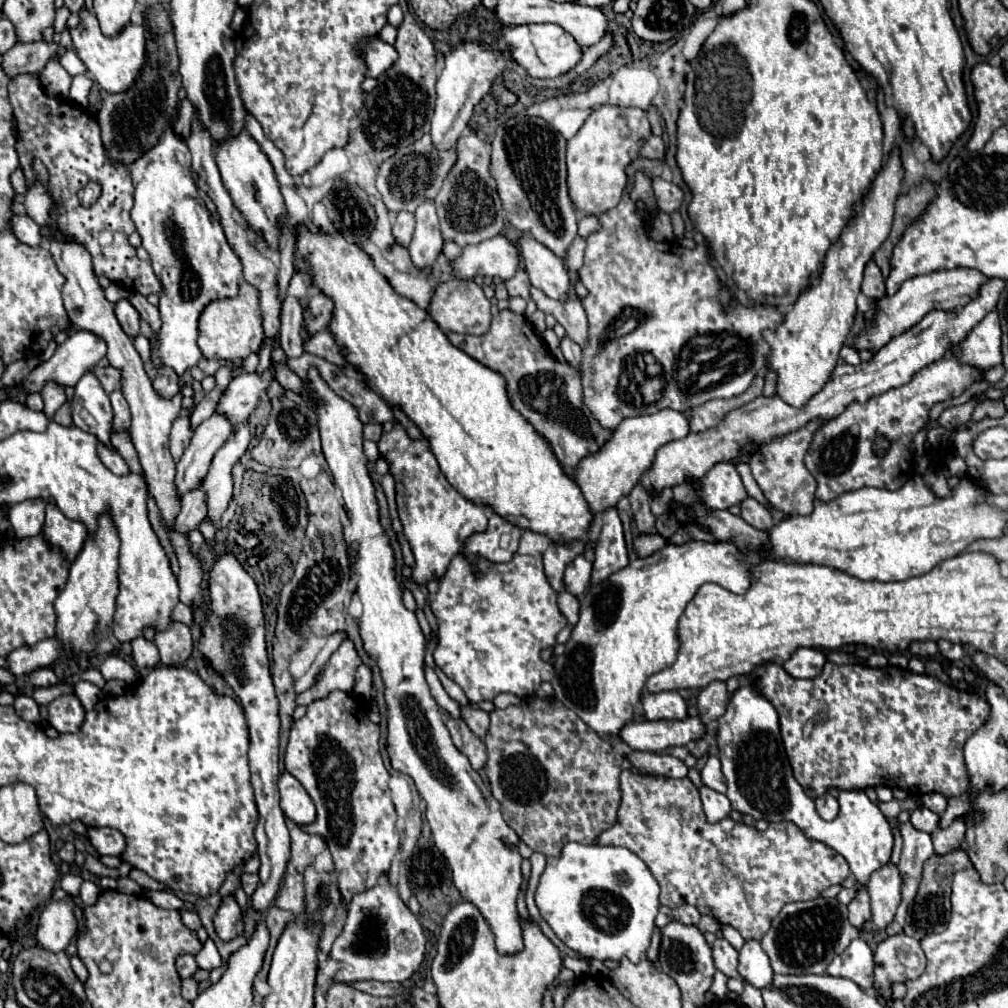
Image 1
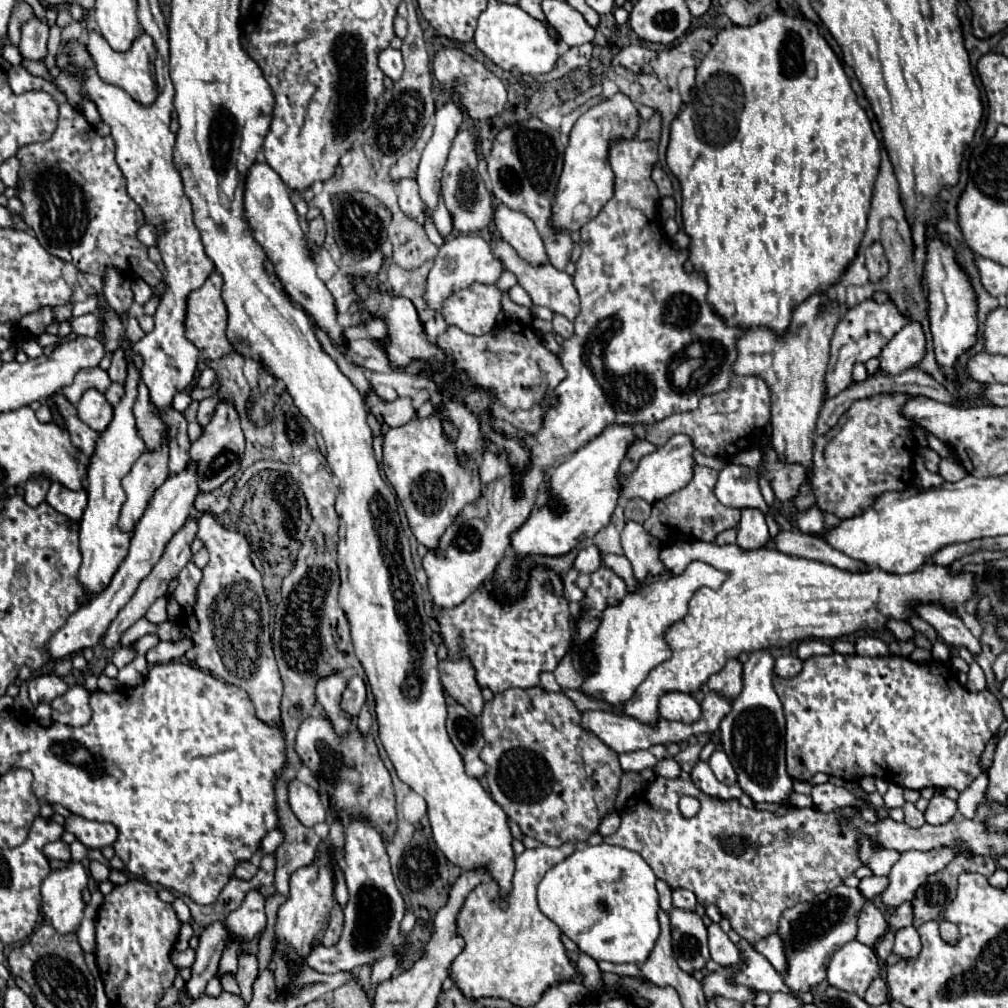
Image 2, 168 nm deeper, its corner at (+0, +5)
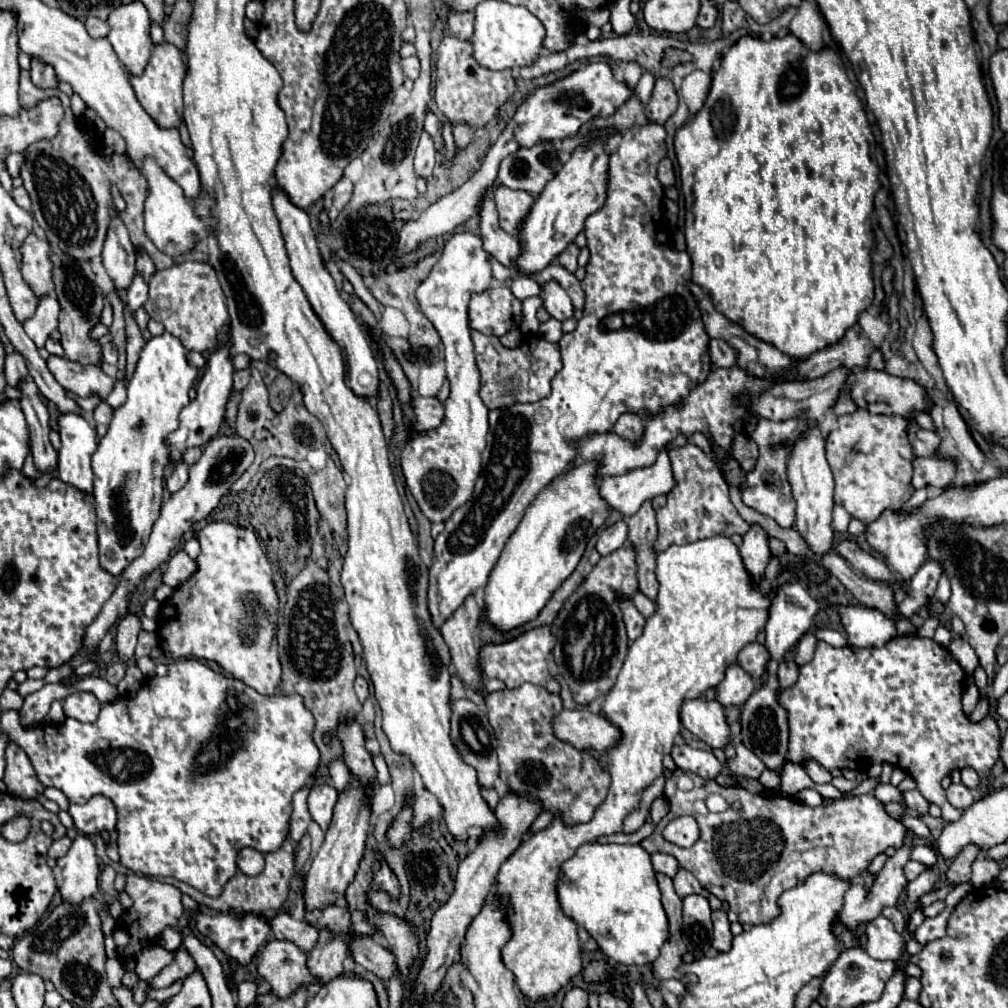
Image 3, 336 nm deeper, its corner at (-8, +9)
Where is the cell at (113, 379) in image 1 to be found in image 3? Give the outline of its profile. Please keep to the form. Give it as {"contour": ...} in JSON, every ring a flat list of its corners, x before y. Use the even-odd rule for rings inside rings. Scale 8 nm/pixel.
{"contour":[[51,355,47,359,47,367,63,389,79,397,99,393,105,399,115,385,115,379,111,379,101,367,83,367,79,363,69,361,67,357]]}

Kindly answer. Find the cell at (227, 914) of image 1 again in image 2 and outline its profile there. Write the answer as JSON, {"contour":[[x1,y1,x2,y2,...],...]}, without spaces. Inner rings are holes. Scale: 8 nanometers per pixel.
{"contour":[[223,921,211,923,203,929,203,933,199,935,199,947,197,947,197,959,191,967,193,975,191,979,185,983,185,991,197,999,199,995,205,993,205,985,207,981,217,975,219,969,219,959,223,955,225,943,229,939,229,931,225,927]]}

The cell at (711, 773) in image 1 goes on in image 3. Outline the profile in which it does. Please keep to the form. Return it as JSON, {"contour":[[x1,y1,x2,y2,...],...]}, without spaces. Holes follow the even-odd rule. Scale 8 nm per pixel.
{"contour":[[737,745,737,757,725,761,725,771,731,775,745,775,757,779,765,771,765,763,753,755,745,745]]}

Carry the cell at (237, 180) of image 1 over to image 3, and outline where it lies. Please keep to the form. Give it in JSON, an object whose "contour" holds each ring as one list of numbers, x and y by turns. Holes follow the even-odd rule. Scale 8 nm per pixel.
{"contour":[[277,187,273,191,273,207,275,207,275,215,281,223,281,233,283,233,283,239,285,239,287,255,291,259,293,275,299,281,299,285,303,287,313,311,317,313,317,317,323,323,325,331,331,335,331,339,341,349,341,357,343,357,343,363,345,363,345,383,347,383,347,387,359,397,367,397,367,399,377,397,379,395,379,365,377,365,375,353,371,349,371,341,369,341,367,333,363,331,361,323,357,321,357,317,353,315,353,311,349,309,349,305,345,303,345,299,341,297,341,291,337,289,331,273,323,265,321,251,317,247,317,237,315,237,315,233,309,225,307,213,303,209,295,207,287,199,287,195]]}

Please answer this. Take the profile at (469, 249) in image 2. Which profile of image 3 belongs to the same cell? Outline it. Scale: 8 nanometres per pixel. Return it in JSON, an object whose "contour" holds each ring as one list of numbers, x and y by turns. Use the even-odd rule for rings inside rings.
{"contour":[[455,233,447,241,439,263,417,287,421,311,433,323,443,341,447,377,451,381,451,395,445,401,443,423,433,431,417,433,417,437,409,441,401,453,401,467,407,487,431,523,447,521,451,513,471,497,475,479,481,471,481,453,485,449,485,435,489,429,489,409,479,397,479,371,473,353,467,307,471,295,485,291,491,281,489,255,483,251,481,239,473,233]]}

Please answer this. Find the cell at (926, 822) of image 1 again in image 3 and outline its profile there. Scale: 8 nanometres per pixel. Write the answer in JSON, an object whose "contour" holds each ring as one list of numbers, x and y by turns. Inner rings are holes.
{"contour":[[951,783,947,787,947,799,957,809,967,809,975,801,973,793,963,783]]}

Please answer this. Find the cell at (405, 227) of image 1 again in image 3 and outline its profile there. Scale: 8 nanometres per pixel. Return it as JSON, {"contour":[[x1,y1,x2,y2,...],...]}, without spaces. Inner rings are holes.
{"contour":[[423,131,417,153,415,153,415,171,419,177,429,177,433,173,435,155,437,155,437,151,433,147,433,137,427,131]]}

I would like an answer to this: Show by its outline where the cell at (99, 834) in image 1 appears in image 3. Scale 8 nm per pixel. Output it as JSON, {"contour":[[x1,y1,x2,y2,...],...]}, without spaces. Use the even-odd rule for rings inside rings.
{"contour":[[93,795,83,805,71,805,69,807,69,815,73,817,75,827,79,831,83,831,85,835,101,833,103,829,113,831,115,823,117,823,115,805,105,795]]}

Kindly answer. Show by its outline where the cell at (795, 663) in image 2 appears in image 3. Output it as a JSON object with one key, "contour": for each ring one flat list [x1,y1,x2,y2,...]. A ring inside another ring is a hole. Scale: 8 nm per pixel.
{"contour":[[789,661,789,663,779,663,779,669,777,669,779,689,791,687,791,685,797,681,797,675,799,675,799,667,797,667,793,661]]}

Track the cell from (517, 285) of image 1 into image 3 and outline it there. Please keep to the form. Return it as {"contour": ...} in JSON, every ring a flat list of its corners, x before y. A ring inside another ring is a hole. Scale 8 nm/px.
{"contour":[[489,259,489,263,491,263,491,269,493,269,493,277,497,281,509,281,511,279,511,269,509,267,501,265,497,259]]}

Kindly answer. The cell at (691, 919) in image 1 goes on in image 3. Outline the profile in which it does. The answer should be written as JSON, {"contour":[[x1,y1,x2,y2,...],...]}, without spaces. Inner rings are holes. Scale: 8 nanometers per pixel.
{"contour":[[679,869,677,875,673,877,673,883,675,883,675,891,679,897,691,895,691,893,701,893,699,881,687,869]]}

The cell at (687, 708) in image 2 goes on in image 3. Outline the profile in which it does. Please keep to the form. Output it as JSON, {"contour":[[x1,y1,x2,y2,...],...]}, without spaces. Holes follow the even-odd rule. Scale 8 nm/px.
{"contour":[[691,699,683,703,681,709,683,727,687,727,693,735,705,741,711,749,725,749,733,743,733,735,727,723,725,707,717,701,707,699]]}

